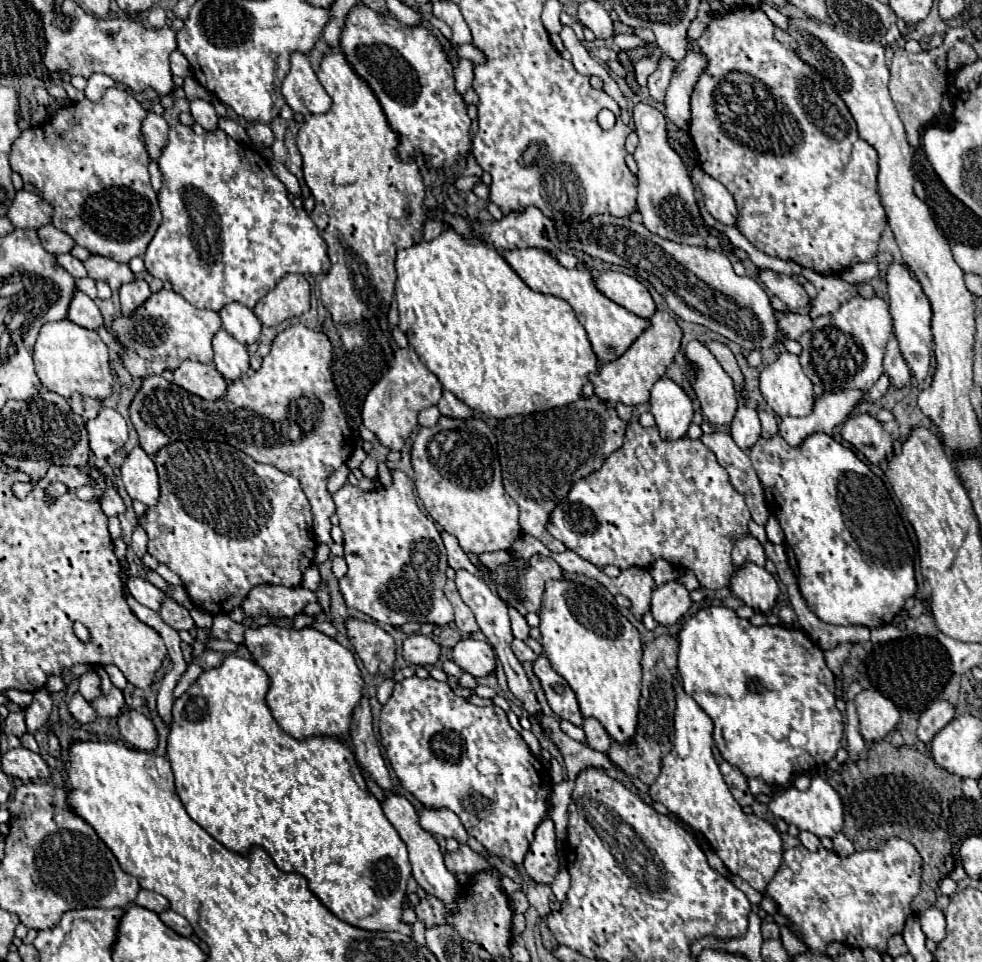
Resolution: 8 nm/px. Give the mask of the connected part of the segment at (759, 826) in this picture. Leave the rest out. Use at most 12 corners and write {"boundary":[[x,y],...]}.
{"boundary":[[676,681],[674,747],[650,797],[764,893],[780,833],[746,815],[712,719]]}

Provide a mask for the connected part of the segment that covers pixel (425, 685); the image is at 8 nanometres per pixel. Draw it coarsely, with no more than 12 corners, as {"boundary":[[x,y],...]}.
{"boundary":[[408,677],[380,713],[400,783],[522,863],[552,781],[500,707]]}

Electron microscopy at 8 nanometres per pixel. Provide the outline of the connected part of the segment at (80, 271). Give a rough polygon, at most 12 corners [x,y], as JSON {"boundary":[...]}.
{"boundary":[[70,253],[56,257],[74,279],[86,277],[82,261]]}

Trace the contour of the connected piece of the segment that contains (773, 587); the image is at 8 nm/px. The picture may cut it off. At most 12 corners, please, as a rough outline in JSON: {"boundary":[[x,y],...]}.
{"boundary":[[744,563],[730,591],[758,613],[778,599],[776,579],[764,567]]}

